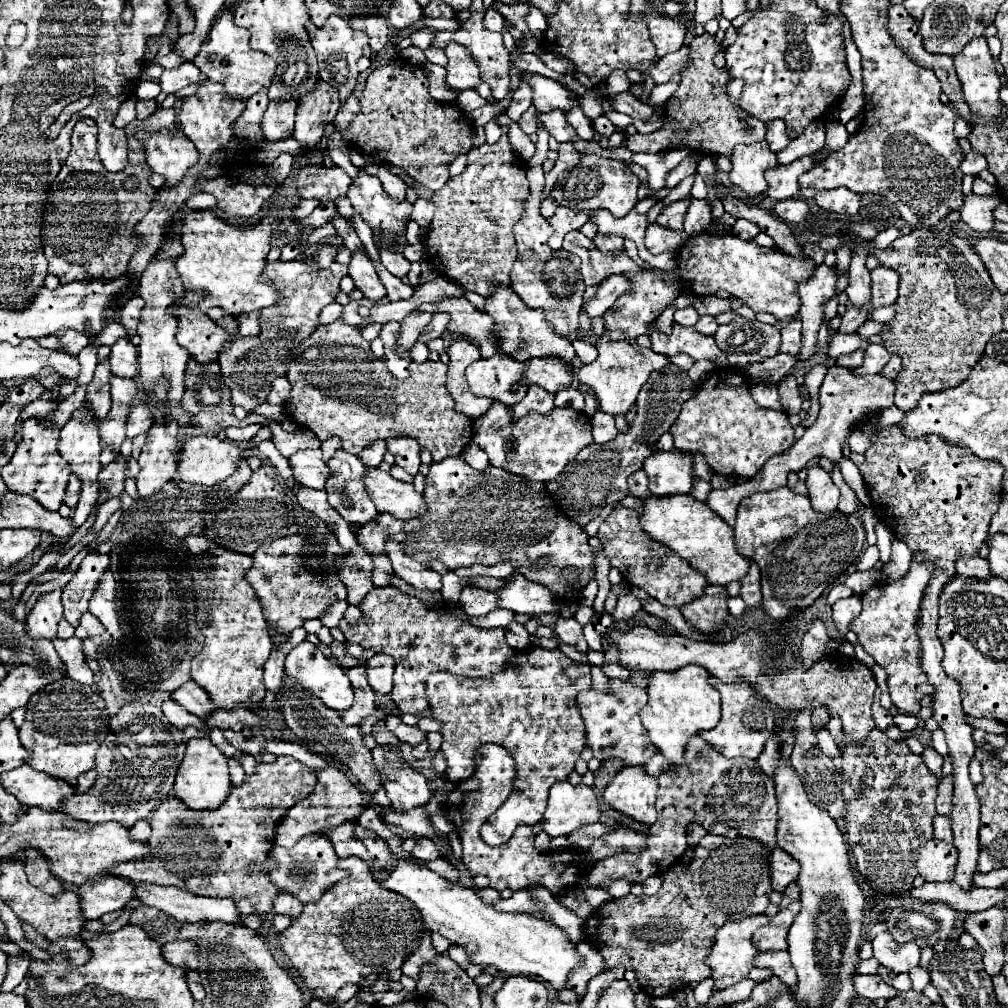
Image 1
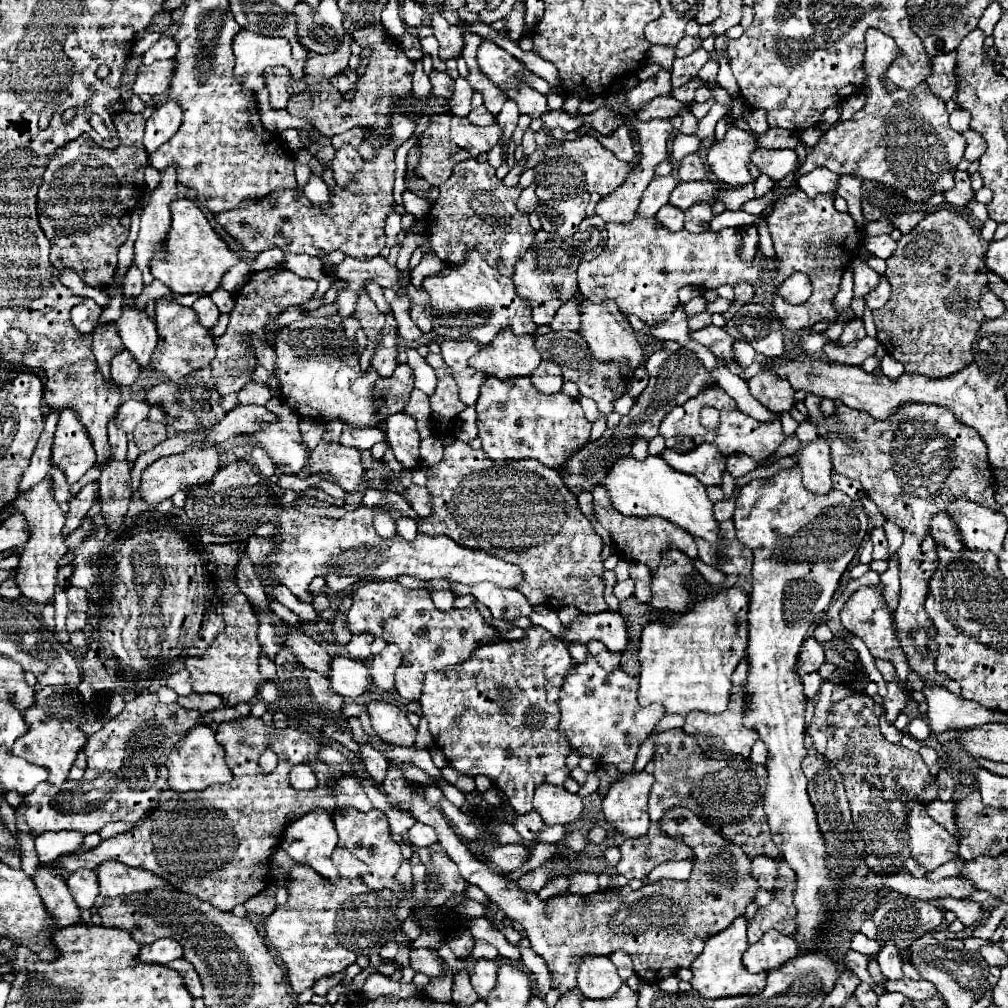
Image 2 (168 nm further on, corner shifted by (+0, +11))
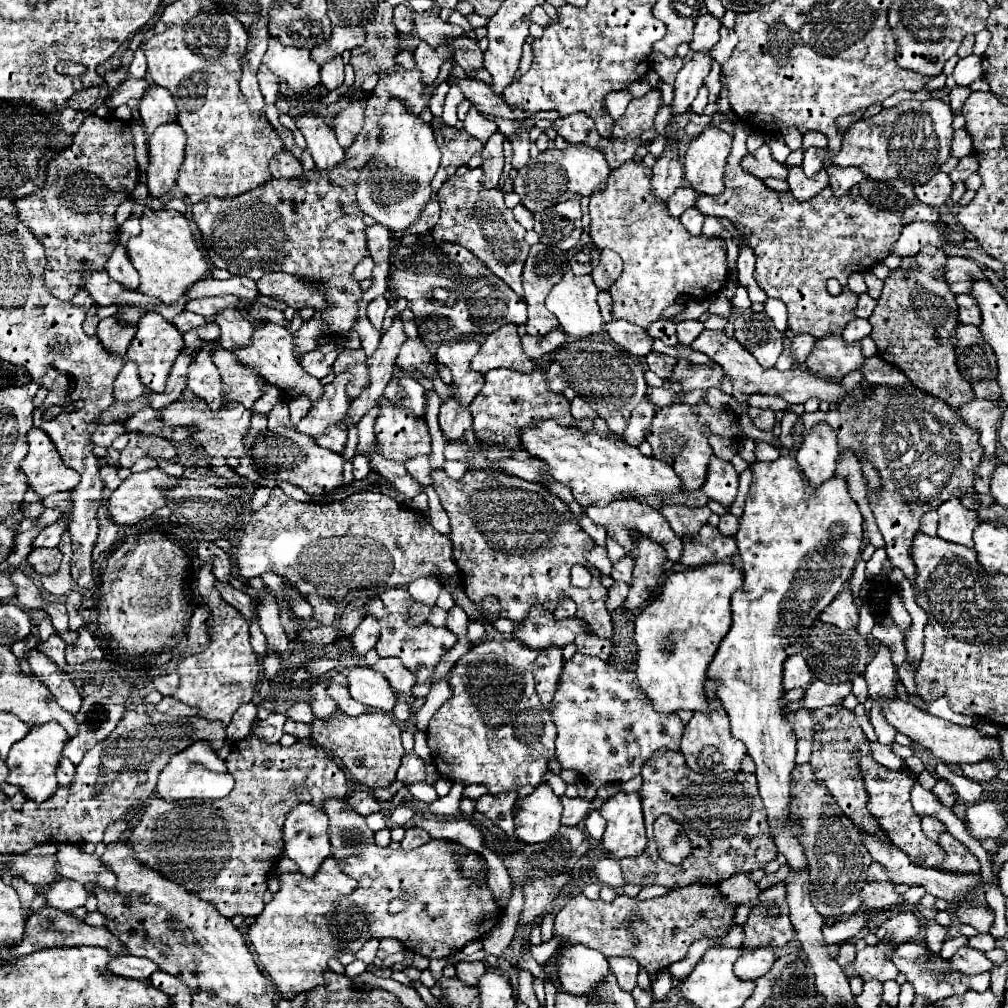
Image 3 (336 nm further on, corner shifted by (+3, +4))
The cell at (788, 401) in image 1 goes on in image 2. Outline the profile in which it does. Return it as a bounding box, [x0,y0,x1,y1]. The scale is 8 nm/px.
[750,371,794,413]

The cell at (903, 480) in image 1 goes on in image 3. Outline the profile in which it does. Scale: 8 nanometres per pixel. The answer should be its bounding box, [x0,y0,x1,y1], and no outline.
[801,386,981,584]

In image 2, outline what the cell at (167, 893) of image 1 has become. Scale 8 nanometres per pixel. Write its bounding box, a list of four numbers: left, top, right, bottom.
[94,861,172,897]

